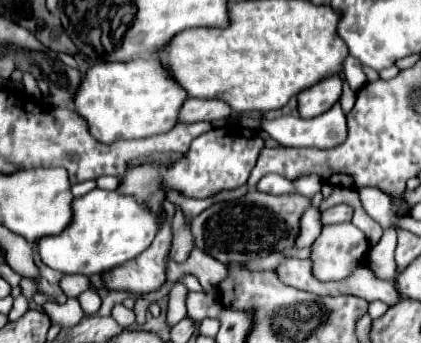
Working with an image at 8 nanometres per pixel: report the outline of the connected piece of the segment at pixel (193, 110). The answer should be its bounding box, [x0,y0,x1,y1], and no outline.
[179,99,233,121]

